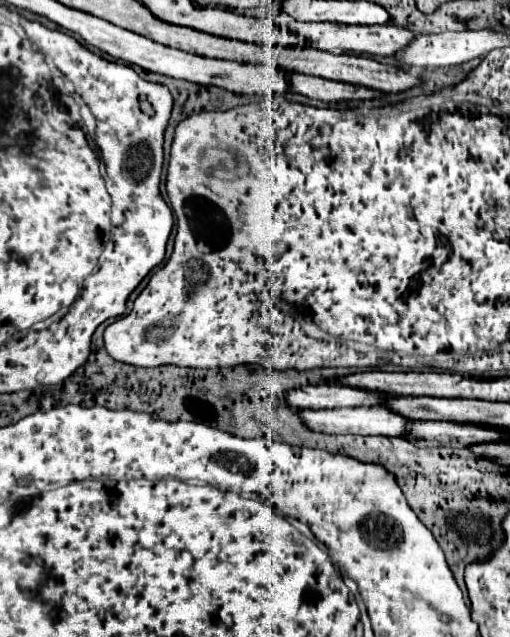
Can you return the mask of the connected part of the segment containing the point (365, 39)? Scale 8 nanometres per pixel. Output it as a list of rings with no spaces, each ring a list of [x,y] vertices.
[[[283,20],[281,24],[285,30],[295,30],[295,34],[303,34],[307,38],[309,48],[315,50],[329,50],[329,52],[367,52],[367,54],[377,54],[377,56],[389,56],[395,54],[399,48],[403,48],[407,42],[413,40],[413,32],[407,28],[399,28],[391,22],[379,24],[379,26],[339,26],[333,22],[321,22],[321,24],[309,24],[309,22],[295,22],[295,20]]]

